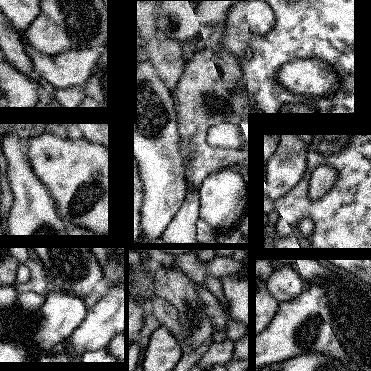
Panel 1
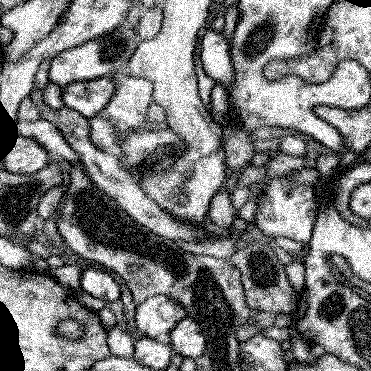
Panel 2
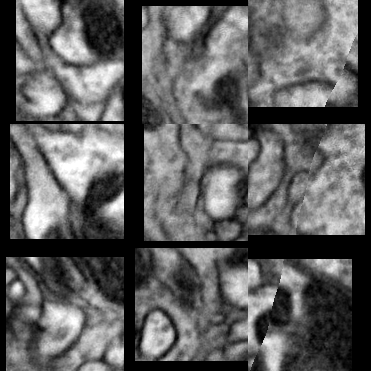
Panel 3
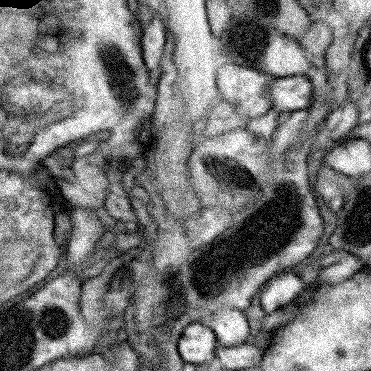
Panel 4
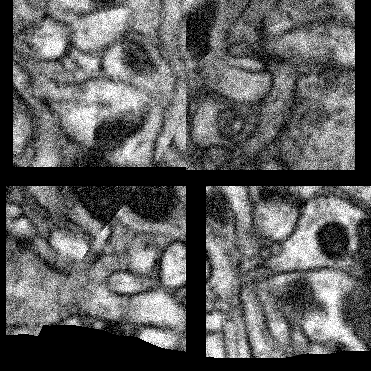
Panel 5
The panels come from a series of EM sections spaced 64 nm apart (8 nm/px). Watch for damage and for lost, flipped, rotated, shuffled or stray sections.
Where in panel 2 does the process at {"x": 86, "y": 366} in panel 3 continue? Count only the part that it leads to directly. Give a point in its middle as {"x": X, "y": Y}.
{"x": 155, "y": 356}

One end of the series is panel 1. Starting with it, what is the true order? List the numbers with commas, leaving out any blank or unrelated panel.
1, 3, 5, 4, 2

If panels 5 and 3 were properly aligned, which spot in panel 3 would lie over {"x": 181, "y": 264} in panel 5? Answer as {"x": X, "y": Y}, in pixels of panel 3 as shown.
{"x": 162, "y": 333}

